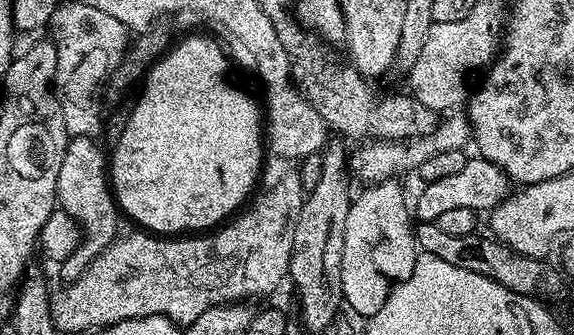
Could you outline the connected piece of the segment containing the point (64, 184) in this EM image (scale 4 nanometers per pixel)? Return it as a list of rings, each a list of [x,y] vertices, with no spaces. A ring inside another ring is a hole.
[[[74,136],[70,139],[67,150],[63,154],[63,166],[59,166],[59,182],[57,183],[57,203],[81,228],[81,241],[71,254],[59,265],[62,285],[70,284],[107,246],[111,246],[119,235],[117,216],[119,209],[111,187],[111,176],[107,171],[107,156],[101,153],[102,145],[91,136]]]

